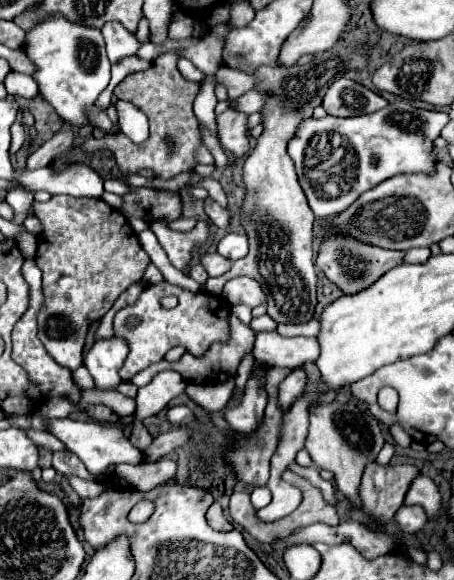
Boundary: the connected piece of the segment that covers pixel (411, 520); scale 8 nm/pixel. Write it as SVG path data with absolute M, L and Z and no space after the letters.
M400 506L400 510L396 512L396 522L402 532L416 534L426 526L428 518L420 506Z

